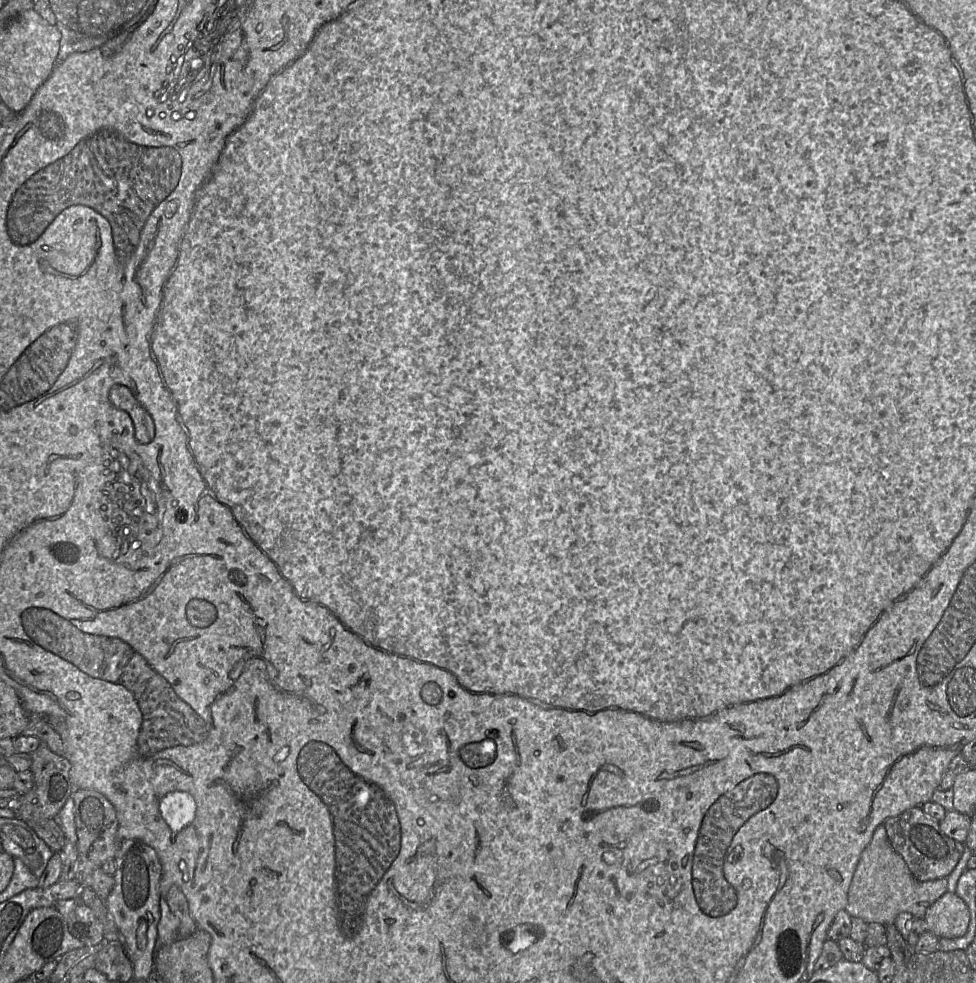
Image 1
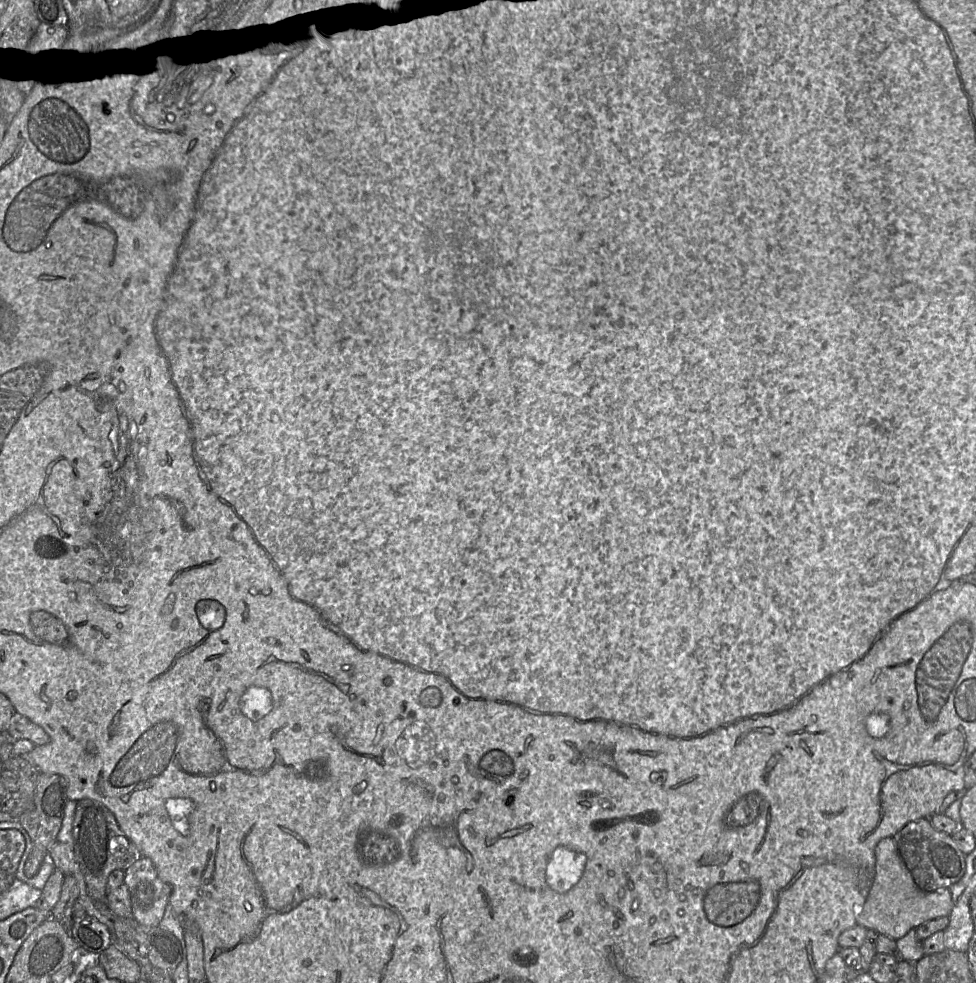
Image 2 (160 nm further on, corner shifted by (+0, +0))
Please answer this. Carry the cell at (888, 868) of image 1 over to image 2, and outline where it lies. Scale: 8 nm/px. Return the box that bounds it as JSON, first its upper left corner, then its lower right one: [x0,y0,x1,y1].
[857,837,954,941]

